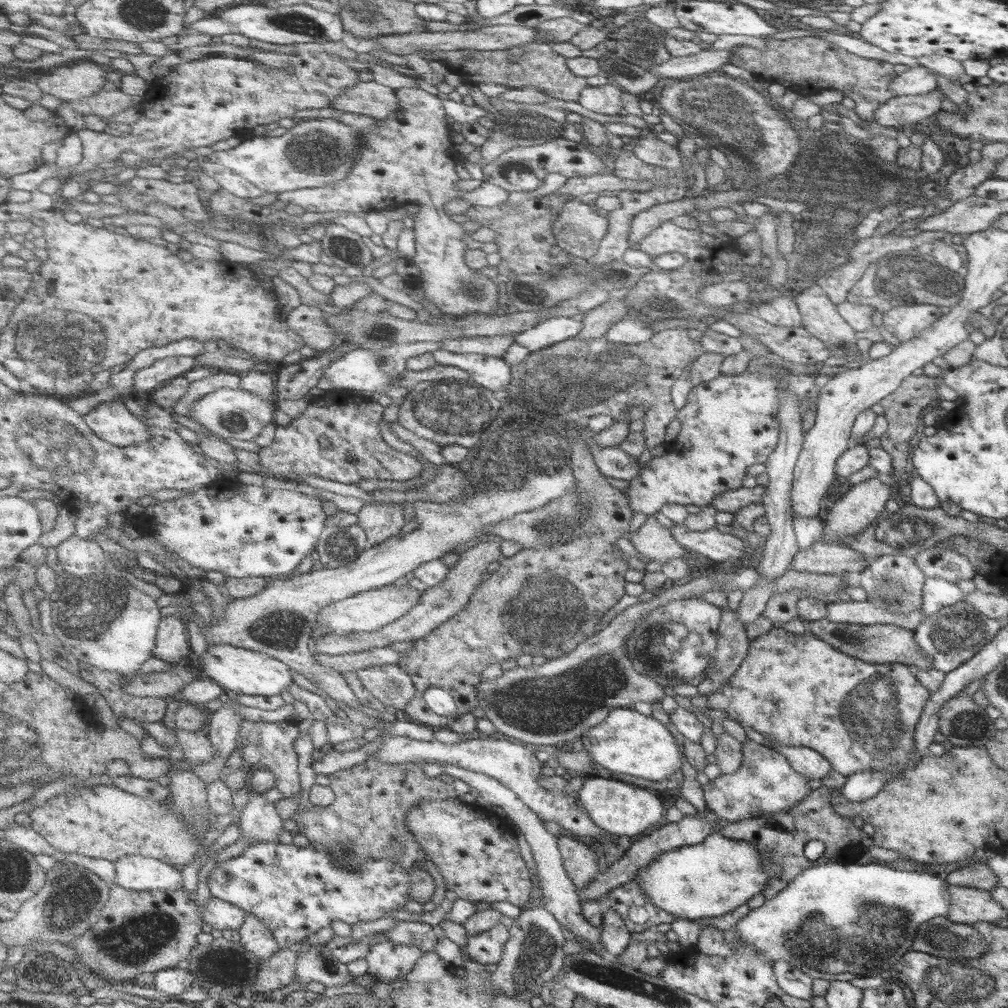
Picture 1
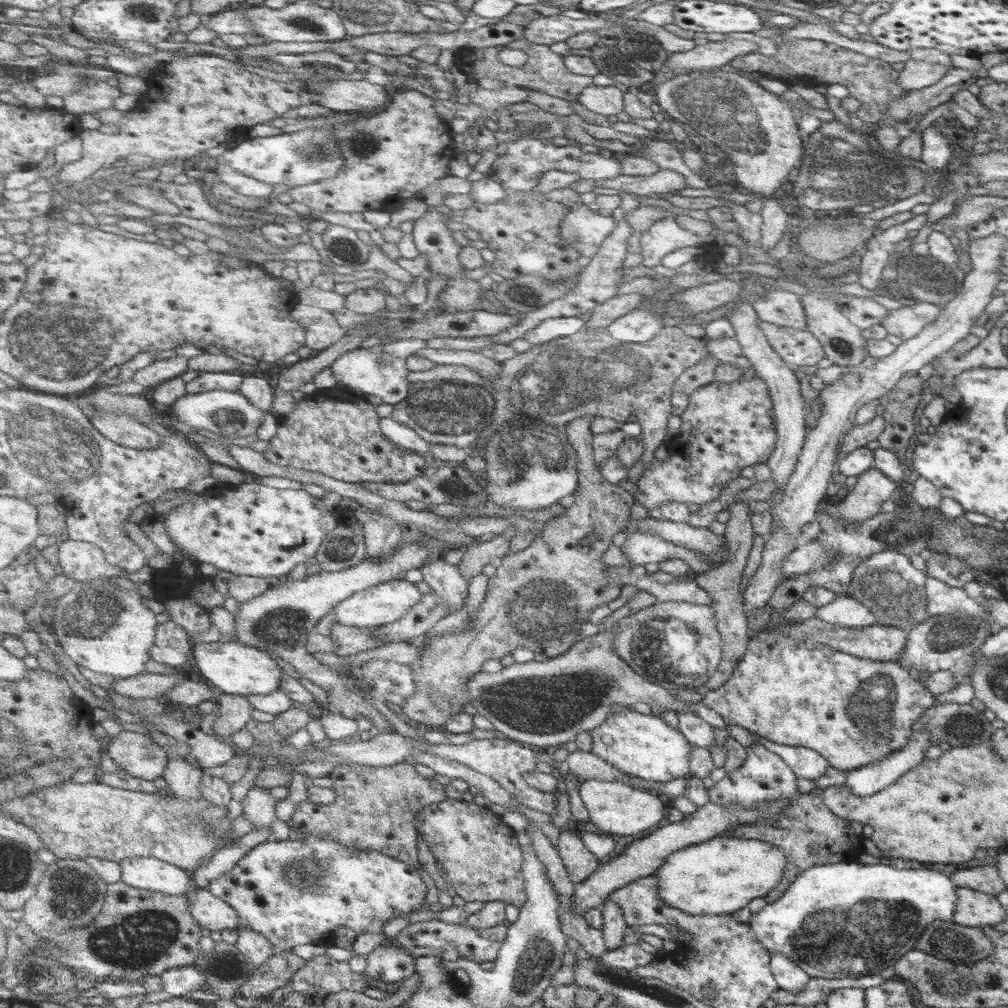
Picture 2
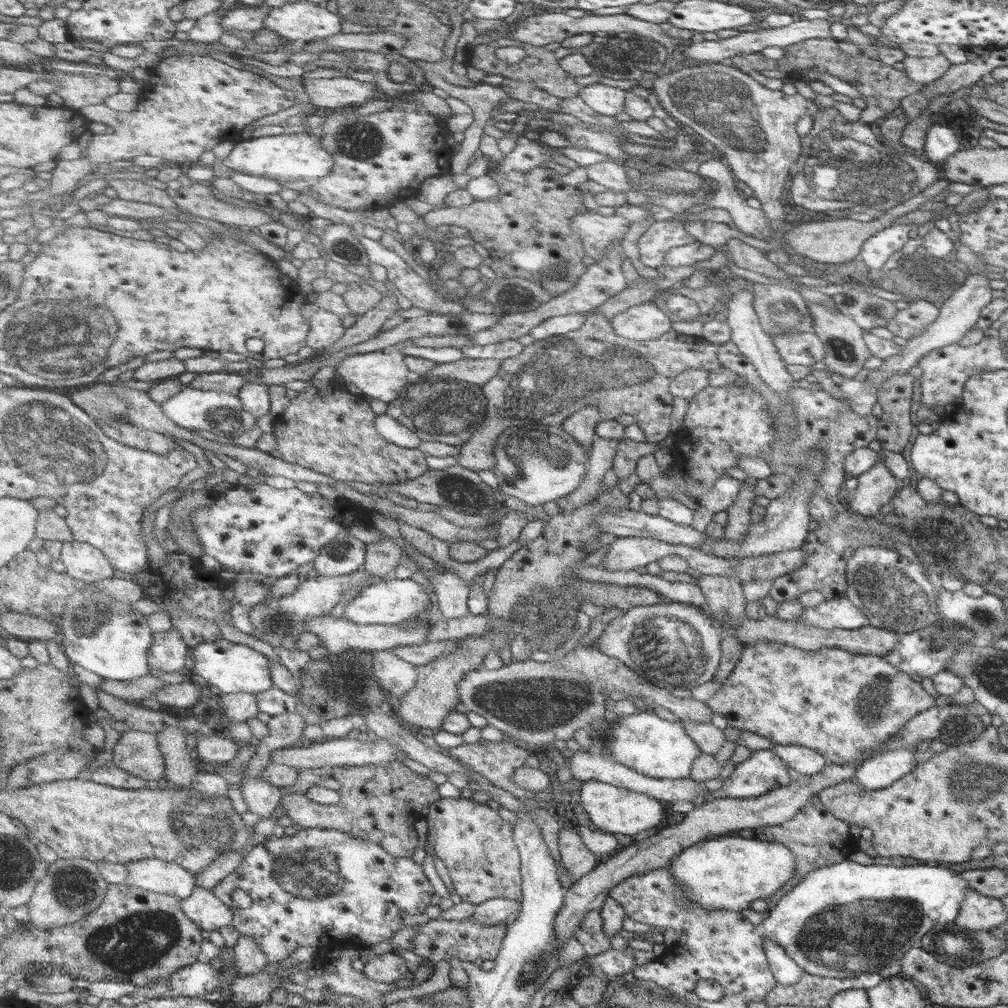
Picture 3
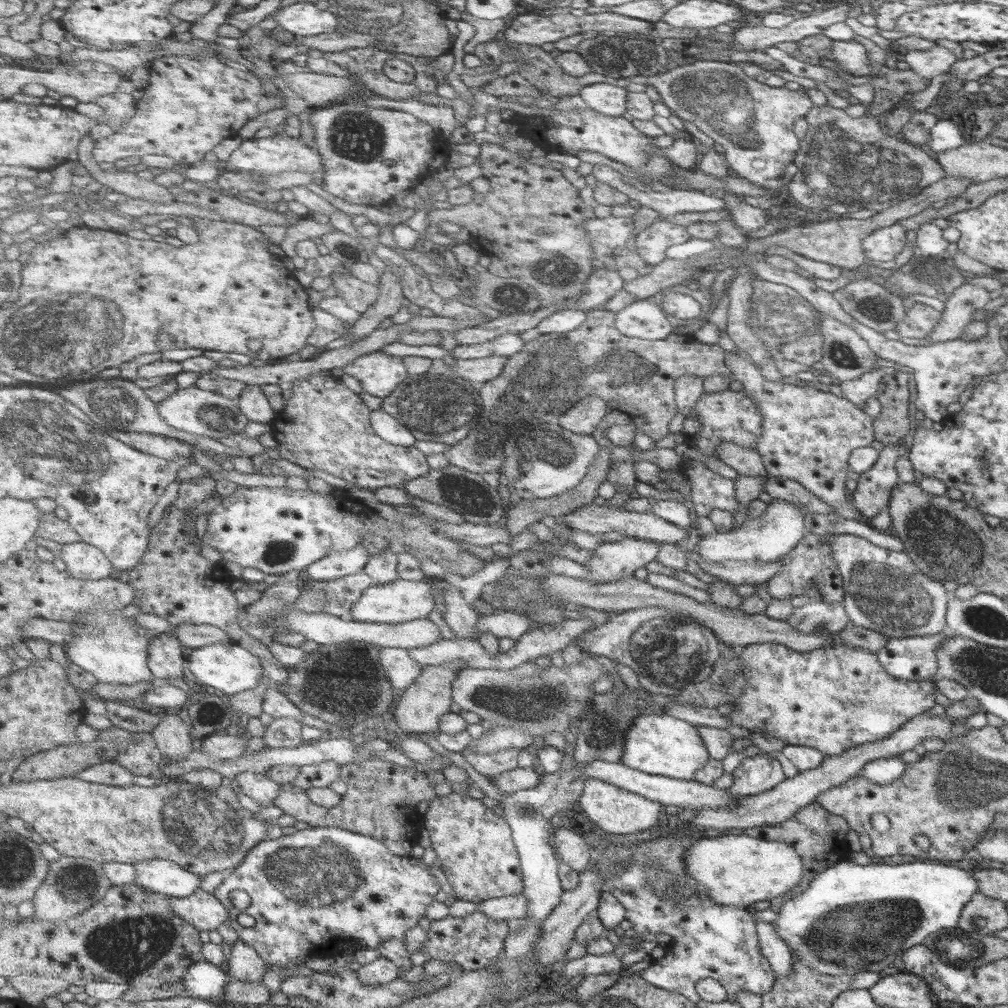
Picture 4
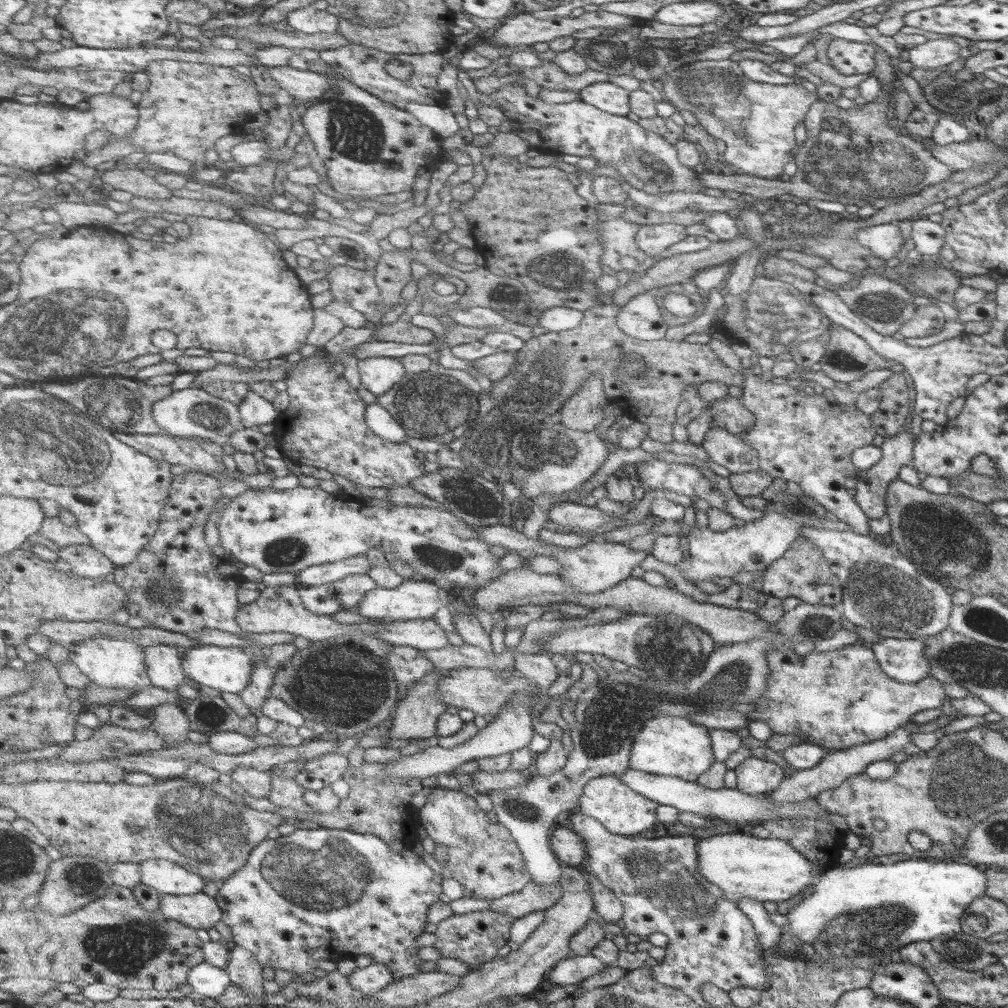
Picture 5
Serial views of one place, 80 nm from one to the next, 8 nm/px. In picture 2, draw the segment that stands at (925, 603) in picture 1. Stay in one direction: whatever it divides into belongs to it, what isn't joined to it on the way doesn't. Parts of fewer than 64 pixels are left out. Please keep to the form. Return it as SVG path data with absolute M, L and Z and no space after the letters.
M930 577L925 580L927 592L928 612L931 616L950 614L951 612L965 612L974 618L983 618L992 626L992 634L996 634L1001 626L985 611L985 598L980 595L971 598L962 588L950 588L941 580Z

